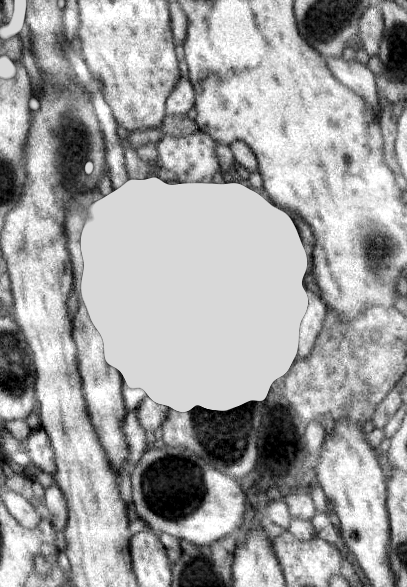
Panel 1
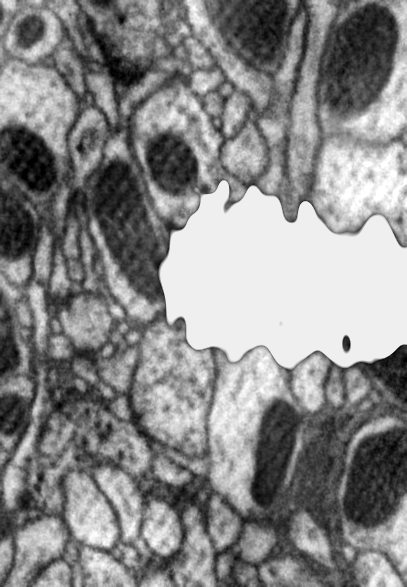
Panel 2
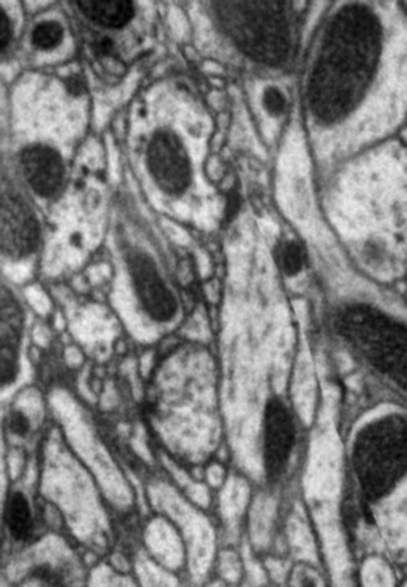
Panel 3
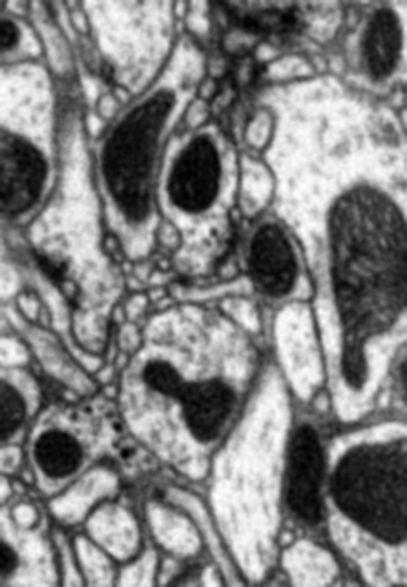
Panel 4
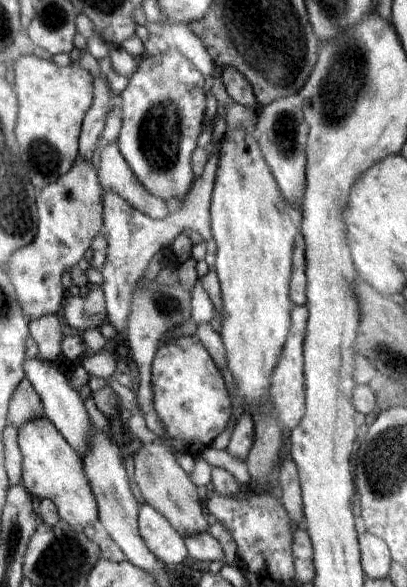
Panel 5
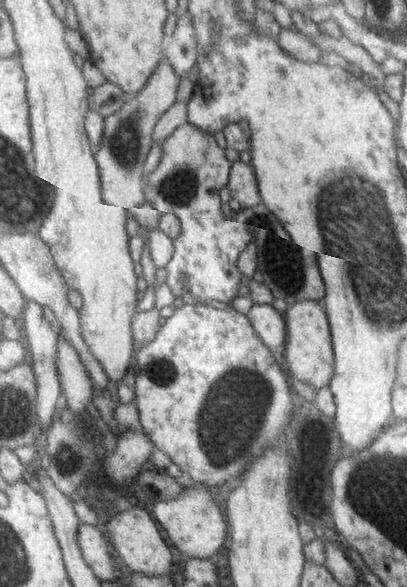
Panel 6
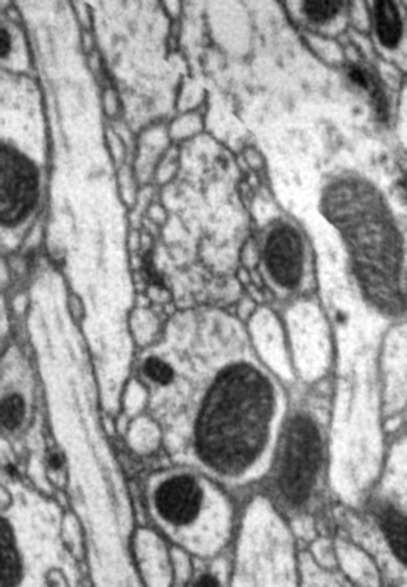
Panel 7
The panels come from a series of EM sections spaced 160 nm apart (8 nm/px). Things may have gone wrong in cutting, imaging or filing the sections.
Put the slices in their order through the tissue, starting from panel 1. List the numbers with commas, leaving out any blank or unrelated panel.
1, 7, 6, 4, 2, 3, 5

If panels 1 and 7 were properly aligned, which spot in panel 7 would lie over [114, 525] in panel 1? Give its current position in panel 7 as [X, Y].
[122, 532]

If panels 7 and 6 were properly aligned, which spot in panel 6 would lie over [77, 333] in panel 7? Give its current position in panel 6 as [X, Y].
[80, 330]

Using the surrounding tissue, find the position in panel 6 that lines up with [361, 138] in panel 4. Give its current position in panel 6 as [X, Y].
[350, 134]

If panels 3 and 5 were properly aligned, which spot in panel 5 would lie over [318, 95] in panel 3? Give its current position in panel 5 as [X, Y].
[323, 106]

